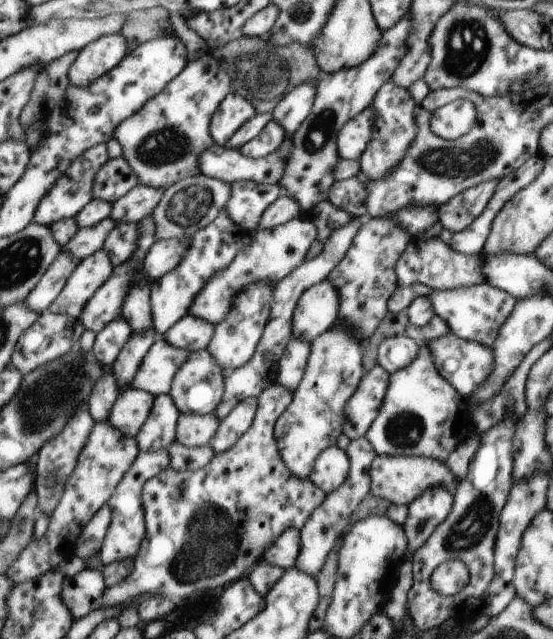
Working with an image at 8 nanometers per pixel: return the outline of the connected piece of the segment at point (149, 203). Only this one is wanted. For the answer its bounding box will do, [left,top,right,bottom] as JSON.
[110,184,164,223]

